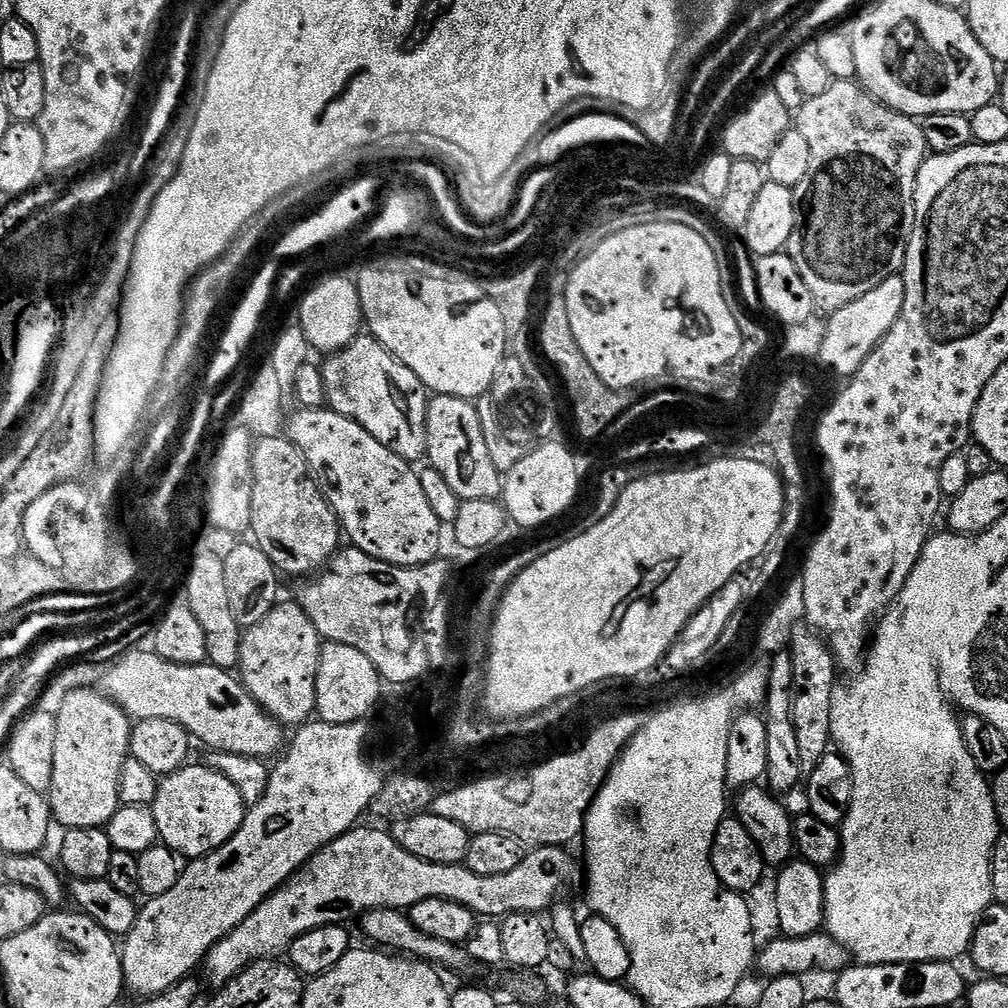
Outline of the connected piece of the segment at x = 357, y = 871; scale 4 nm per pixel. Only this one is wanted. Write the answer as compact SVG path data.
M364 827L353 828L333 844L328 844L322 851L317 852L303 871L293 876L285 887L278 888L272 895L267 896L229 936L222 938L212 947L202 965L202 973L204 972L212 990L226 987L250 964L279 957L279 952L280 955L287 953L292 941L302 934L331 924L347 925L348 920L355 921L364 913L373 912L375 908L410 910L423 900L442 898L466 906L480 918L503 918L512 912L540 914L543 913L543 908L551 909L557 903L556 895L572 880L572 860L560 846L529 851L520 864L510 870L510 874L479 876L464 864L435 864L422 858L414 858L414 854L402 850L402 846L398 846L398 842L387 831L379 832L376 828Z

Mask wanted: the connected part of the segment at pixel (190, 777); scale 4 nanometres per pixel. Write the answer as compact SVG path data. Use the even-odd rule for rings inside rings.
M200 764L185 766L163 777L151 807L163 847L180 858L199 858L216 852L244 821L246 805L242 794L238 794L238 786L220 772Z

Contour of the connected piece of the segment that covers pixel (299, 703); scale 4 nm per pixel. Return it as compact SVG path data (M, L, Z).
M277 603L276 608L270 610L270 614L262 618L262 622L258 622L258 626L249 628L243 633L240 641L238 676L245 690L264 707L264 711L273 720L279 720L284 726L289 726L288 724L299 726L311 721L316 710L316 679L318 678L322 637L299 603L284 603Z

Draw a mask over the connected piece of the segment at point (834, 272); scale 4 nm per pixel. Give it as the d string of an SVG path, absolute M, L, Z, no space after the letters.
M855 79L833 80L823 94L807 97L803 106L794 113L795 131L800 132L802 138L806 138L806 142L810 145L810 170L806 170L806 178L802 178L802 182L798 182L798 186L792 189L794 230L788 239L786 251L789 258L794 262L794 266L798 266L798 274L802 274L802 282L806 282L806 286L810 289L813 305L819 311L821 308L824 314L842 310L842 306L850 306L850 302L862 298L864 294L870 293L870 290L874 290L875 287L878 287L891 276L897 275L903 269L908 239L914 226L914 194L918 182L918 170L930 155L920 125L919 119L896 112L892 108L886 107L881 100L873 98L864 89L864 85Z

